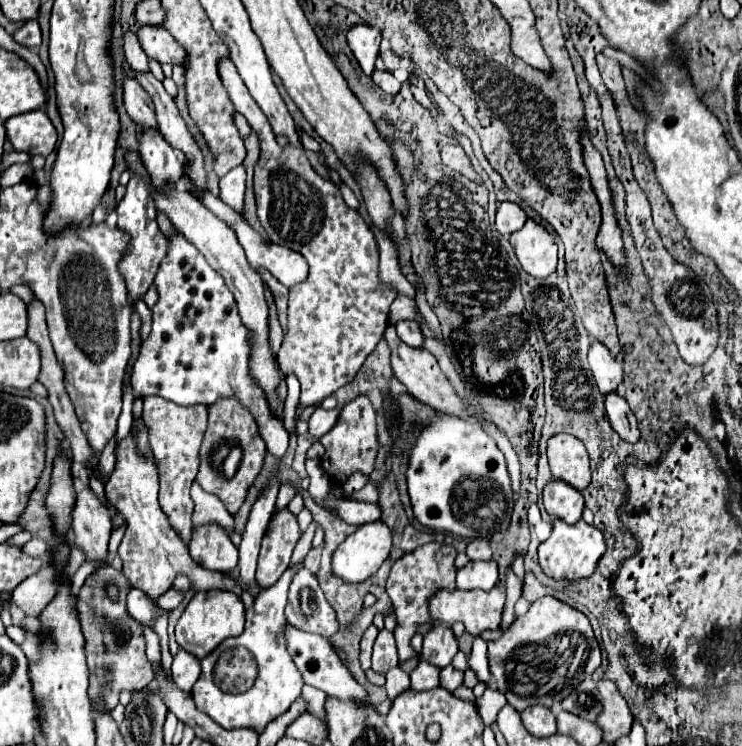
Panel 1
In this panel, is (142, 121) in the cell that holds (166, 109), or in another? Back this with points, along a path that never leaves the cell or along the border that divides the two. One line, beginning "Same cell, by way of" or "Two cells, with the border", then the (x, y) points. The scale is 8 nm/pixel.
Two cells, with the border (127, 76), (140, 83), (141, 87), (151, 97), (158, 128)

